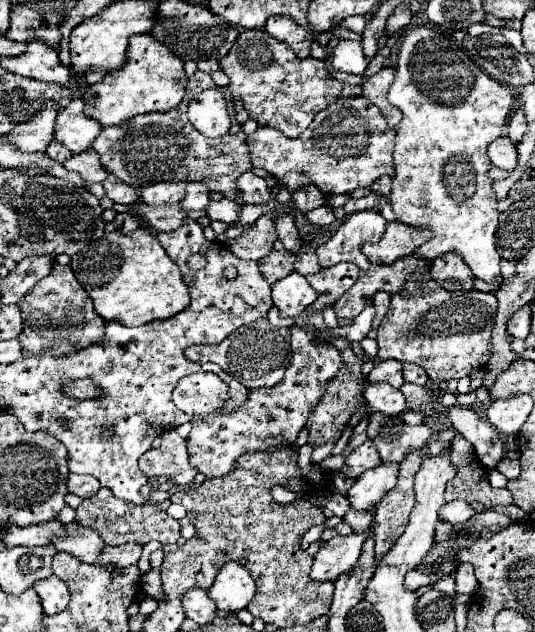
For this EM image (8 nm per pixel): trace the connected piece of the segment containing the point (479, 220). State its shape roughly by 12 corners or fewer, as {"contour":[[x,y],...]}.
{"contour":[[406,26],[392,210],[498,284],[490,160],[516,96]]}

